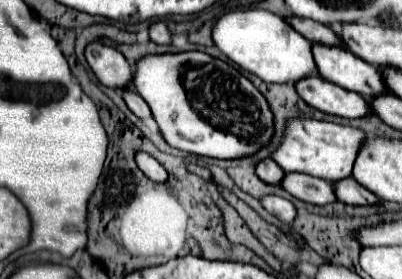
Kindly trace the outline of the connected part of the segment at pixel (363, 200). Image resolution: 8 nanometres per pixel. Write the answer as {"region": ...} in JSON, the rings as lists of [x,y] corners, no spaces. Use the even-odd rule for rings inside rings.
{"region":[[[352,177],[334,183],[334,189],[336,189],[338,201],[348,203],[348,205],[378,205],[380,203],[376,195],[372,195],[368,189],[358,185]]]}

